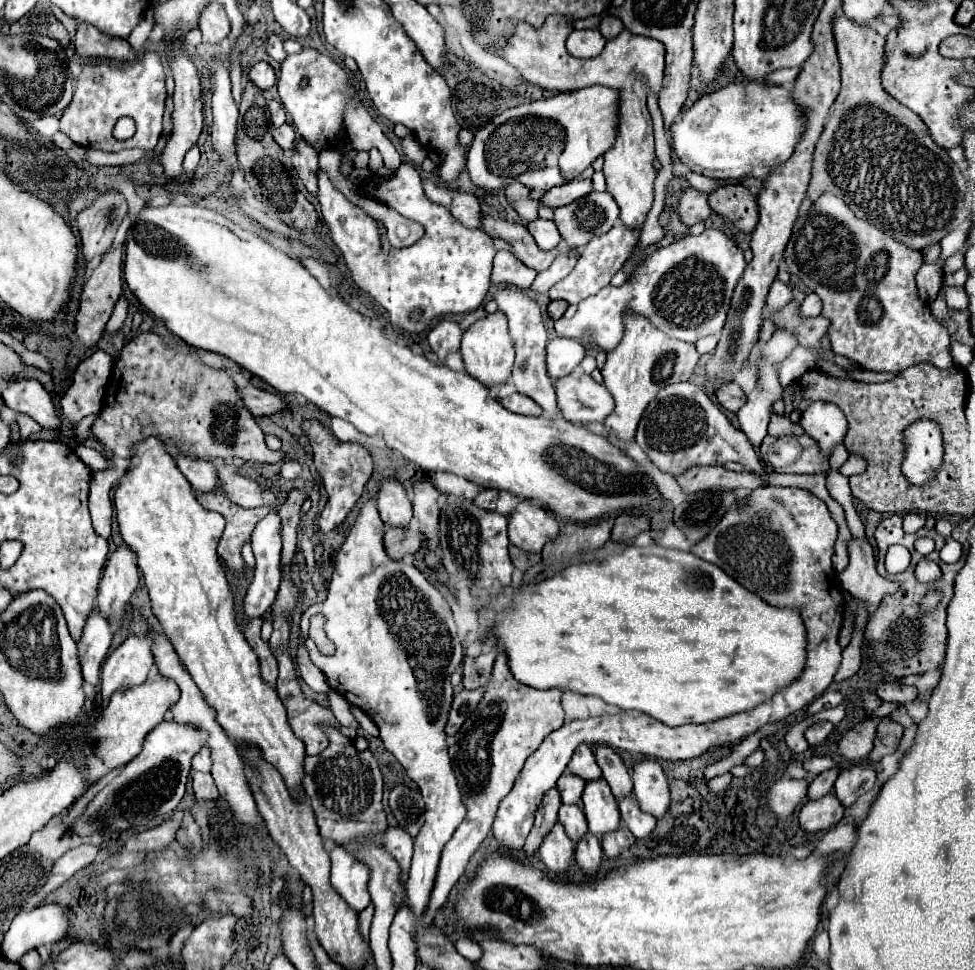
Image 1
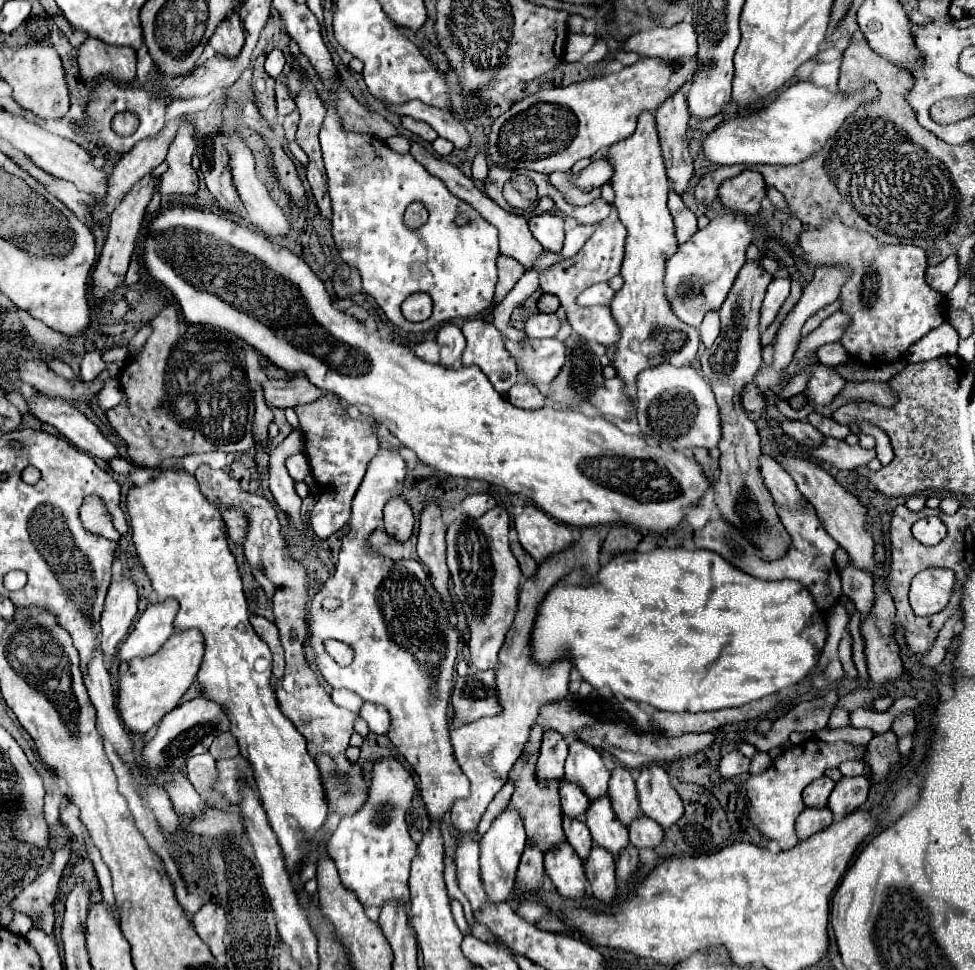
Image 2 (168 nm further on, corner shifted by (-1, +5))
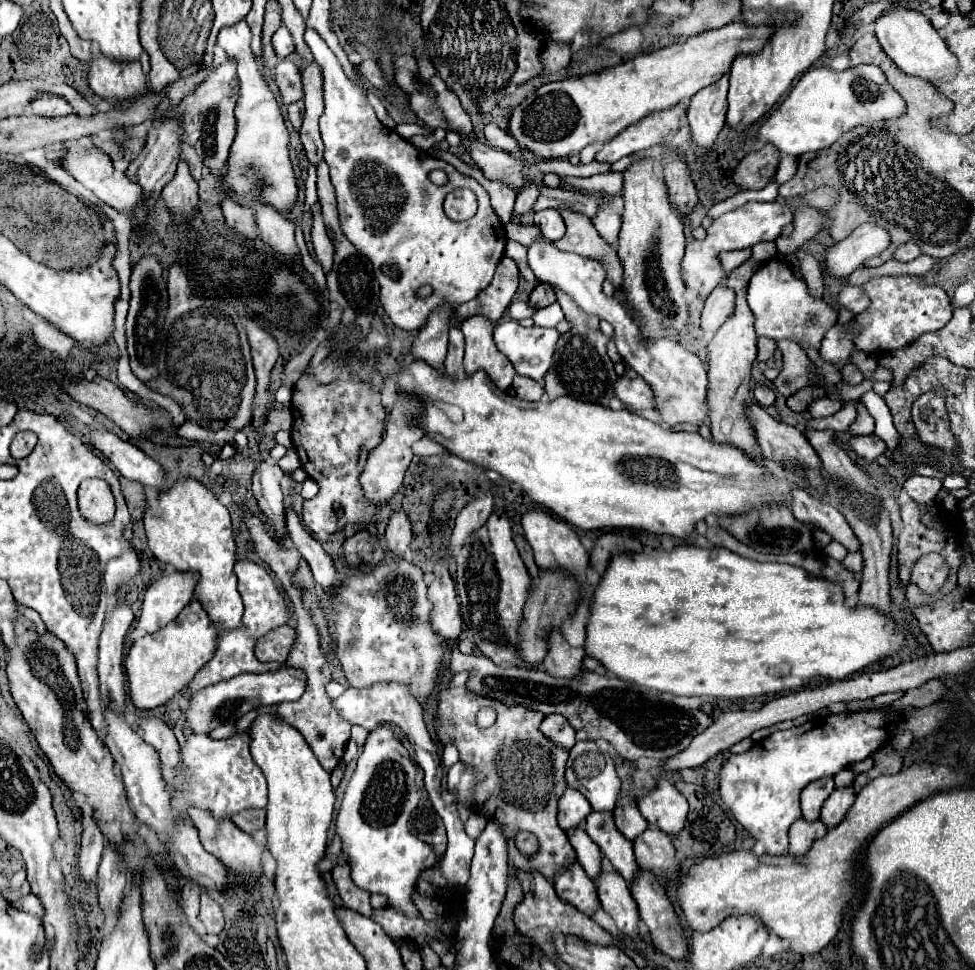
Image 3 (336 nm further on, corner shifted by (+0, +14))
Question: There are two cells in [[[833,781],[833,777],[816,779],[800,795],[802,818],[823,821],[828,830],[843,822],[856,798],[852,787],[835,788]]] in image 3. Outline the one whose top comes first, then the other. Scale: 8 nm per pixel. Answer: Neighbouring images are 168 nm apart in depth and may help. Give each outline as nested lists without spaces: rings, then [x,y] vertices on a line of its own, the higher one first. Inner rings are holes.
[[[822,777],[805,786],[800,795],[802,818],[809,822],[820,820],[821,809],[825,800],[836,789],[833,781],[833,777]]]
[[[852,787],[836,788],[825,800],[821,809],[820,821],[825,823],[828,830],[843,822],[849,808],[853,805],[856,794]]]

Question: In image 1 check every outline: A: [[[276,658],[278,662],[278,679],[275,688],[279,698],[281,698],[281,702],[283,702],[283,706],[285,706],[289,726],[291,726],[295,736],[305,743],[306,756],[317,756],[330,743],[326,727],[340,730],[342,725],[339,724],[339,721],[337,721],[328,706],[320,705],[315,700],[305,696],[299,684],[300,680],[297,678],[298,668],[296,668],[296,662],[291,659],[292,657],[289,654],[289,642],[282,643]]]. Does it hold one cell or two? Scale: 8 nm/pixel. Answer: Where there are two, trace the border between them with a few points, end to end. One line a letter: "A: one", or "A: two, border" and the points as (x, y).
A: one

